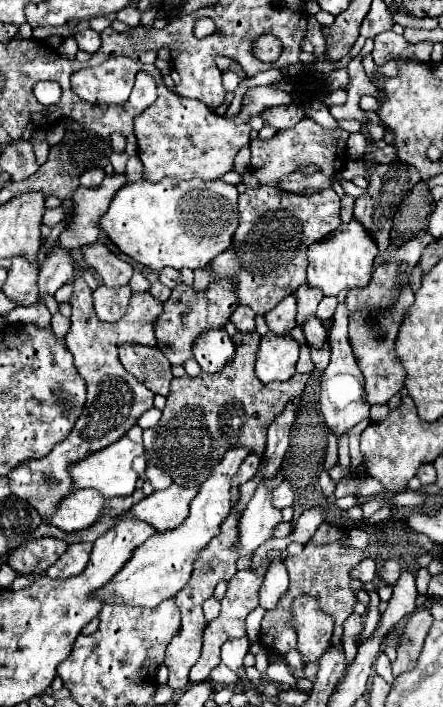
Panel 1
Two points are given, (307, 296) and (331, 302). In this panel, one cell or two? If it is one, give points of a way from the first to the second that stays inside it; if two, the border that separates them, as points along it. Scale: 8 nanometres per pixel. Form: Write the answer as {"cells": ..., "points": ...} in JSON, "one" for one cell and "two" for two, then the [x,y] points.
{"cells":"two","points":[[315,316],[315,314],[317,313],[318,305],[322,298],[325,296]]}

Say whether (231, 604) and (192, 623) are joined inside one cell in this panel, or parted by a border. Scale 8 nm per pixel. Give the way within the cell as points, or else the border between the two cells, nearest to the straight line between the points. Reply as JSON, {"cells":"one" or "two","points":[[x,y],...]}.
{"cells":"two","points":[[191,683],[189,672],[200,658],[202,650],[201,640],[205,626]]}

